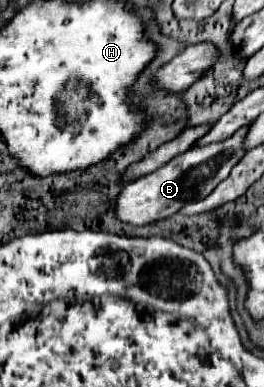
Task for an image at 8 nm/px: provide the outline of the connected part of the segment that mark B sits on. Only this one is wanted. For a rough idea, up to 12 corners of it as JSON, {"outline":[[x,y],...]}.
{"outline":[[246,129],[122,187],[114,217],[148,225],[204,199],[242,159]]}

